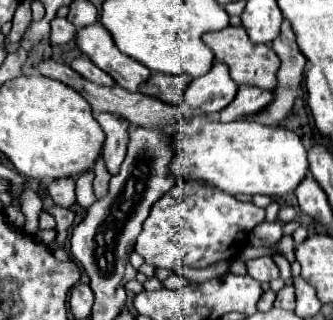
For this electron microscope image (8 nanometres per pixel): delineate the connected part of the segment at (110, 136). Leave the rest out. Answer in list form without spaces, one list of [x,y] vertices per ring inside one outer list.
[[[99,113],[97,121],[107,135],[105,145],[103,145],[105,167],[111,175],[117,175],[119,167],[125,159],[125,151],[127,151],[127,125],[129,125],[129,121],[121,119],[121,117],[113,117],[111,113]]]

